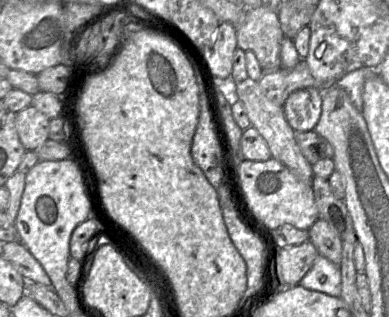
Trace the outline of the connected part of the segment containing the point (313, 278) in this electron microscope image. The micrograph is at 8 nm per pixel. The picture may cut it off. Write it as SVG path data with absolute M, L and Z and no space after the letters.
M318 255L311 269L300 280L301 287L324 293L332 297L339 297L341 293L340 266Z

